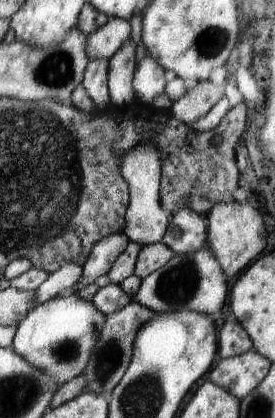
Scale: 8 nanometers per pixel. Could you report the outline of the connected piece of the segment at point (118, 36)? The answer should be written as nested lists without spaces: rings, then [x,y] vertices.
[[[110,18],[105,25],[87,34],[85,49],[90,60],[109,59],[123,43],[130,39],[131,25],[128,20]]]

